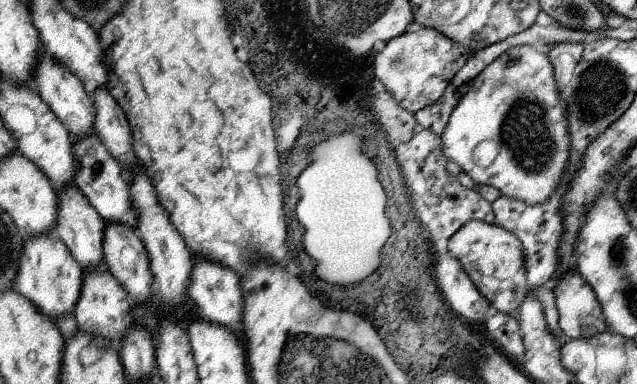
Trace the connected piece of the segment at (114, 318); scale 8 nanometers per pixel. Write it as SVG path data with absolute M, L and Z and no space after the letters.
M102 265L96 271L84 273L82 293L78 297L78 303L74 305L74 317L78 323L78 331L86 331L92 335L102 335L112 341L114 347L118 347L118 339L132 327L130 315L128 315L128 303L126 303L126 289L122 283Z

